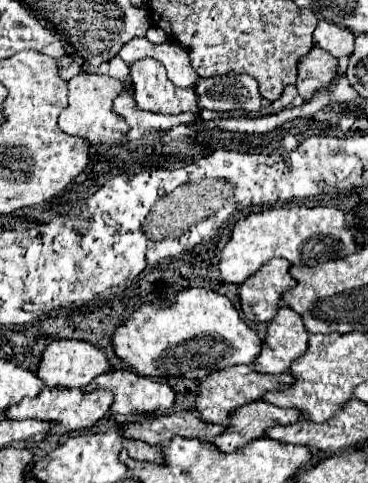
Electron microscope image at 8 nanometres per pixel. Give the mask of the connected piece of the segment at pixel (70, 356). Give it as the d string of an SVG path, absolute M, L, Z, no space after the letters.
M55 340L43 350L39 366L37 366L37 376L51 390L53 388L81 388L81 386L87 386L95 376L109 370L111 366L107 364L103 350L99 350L97 346L83 340Z

